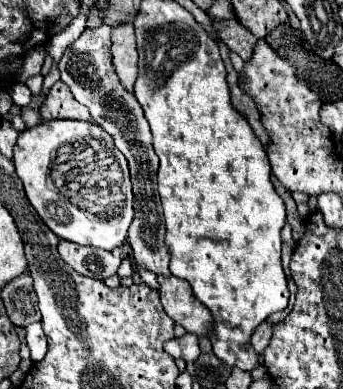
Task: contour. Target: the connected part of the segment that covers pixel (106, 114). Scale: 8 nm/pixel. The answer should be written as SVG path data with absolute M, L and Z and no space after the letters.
M100 24L96 28L86 28L82 36L72 42L58 62L58 70L62 74L62 82L70 86L74 98L88 106L92 120L102 126L112 138L116 148L126 156L130 164L130 176L134 186L134 222L128 232L128 242L132 246L134 264L138 268L150 270L156 276L170 276L170 250L166 250L164 234L166 224L162 222L162 204L158 198L158 184L156 184L156 170L158 170L158 156L152 148L152 134L148 122L144 118L142 106L134 98L134 94L126 92L114 72L112 54L110 54L110 34L112 26Z

